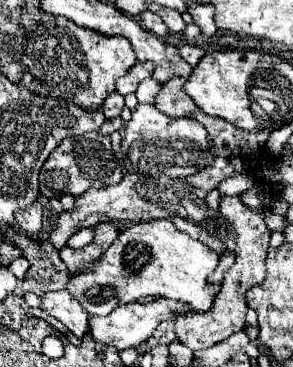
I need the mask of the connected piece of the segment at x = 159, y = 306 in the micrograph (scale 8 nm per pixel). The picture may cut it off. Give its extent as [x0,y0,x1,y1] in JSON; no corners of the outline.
[89,299,193,349]

